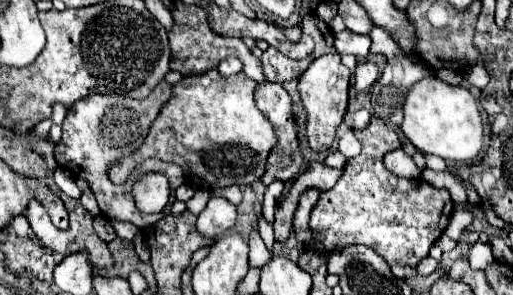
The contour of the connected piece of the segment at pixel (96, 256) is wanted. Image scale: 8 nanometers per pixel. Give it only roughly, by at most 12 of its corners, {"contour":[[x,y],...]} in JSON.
{"contour":[[58,193],[70,213],[68,231],[46,215],[30,223],[48,249],[86,251],[92,267],[112,269],[114,257],[80,201]]}

